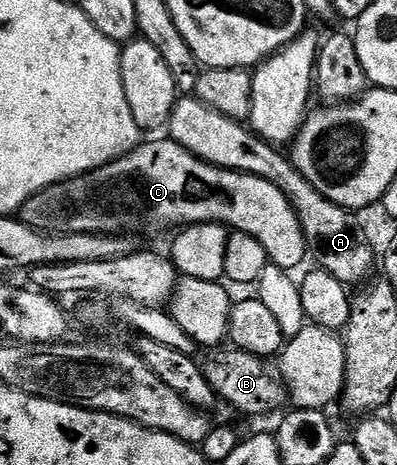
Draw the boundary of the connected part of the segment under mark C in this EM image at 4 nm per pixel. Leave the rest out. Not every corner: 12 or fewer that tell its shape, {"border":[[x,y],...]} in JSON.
{"border":[[169,140],[22,205],[48,234],[218,222],[281,270],[308,258],[275,182]]}

